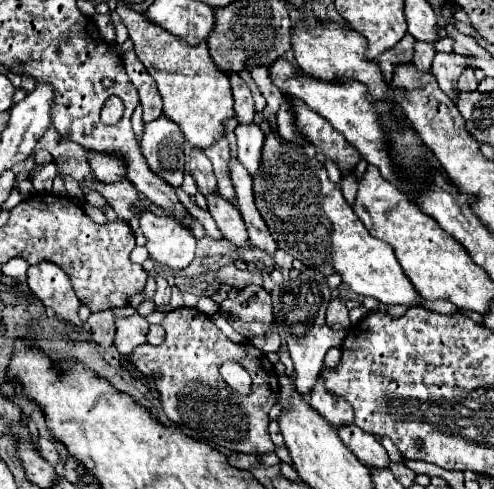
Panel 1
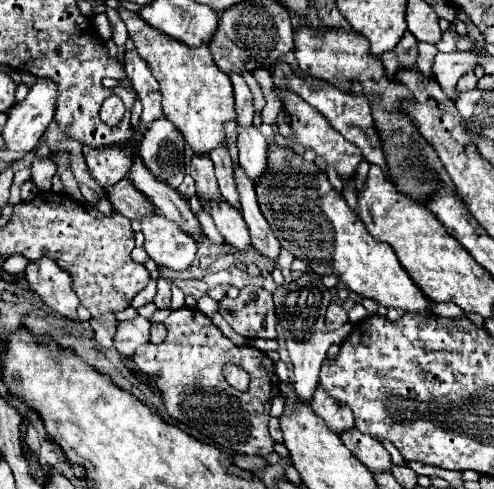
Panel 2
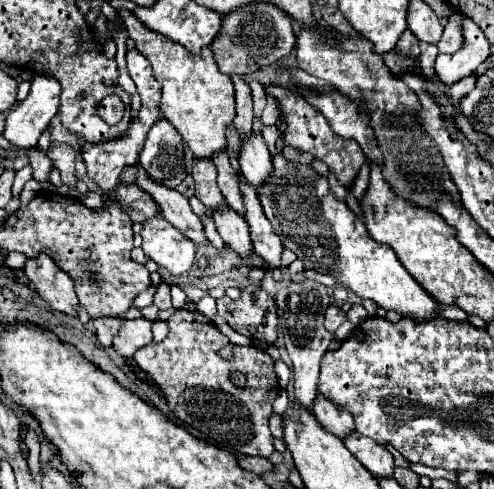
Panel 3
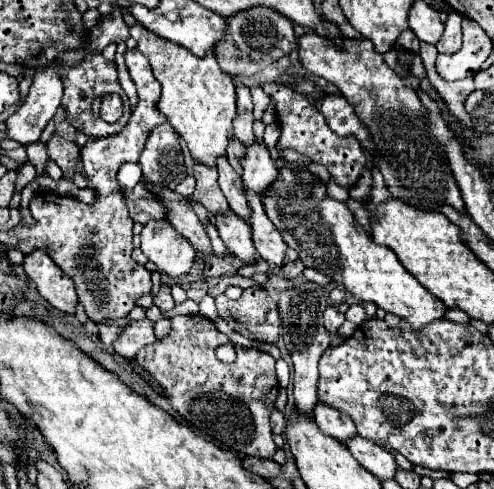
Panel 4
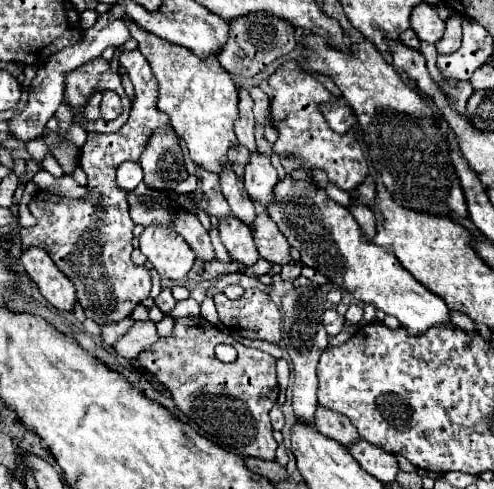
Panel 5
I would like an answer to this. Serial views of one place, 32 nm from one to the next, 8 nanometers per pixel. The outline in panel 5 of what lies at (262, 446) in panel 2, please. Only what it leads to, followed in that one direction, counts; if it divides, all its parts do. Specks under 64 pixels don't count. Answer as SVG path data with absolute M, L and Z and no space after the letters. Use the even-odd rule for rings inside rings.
M196 316L176 318L174 332L168 338L160 338L156 344L142 350L138 362L172 392L176 406L222 448L242 456L276 460L278 442L272 436L272 426L268 418L268 412L278 398L274 368L276 358L262 350L248 348L236 342L230 334ZM218 344L234 346L238 352L236 362L220 362L214 356L214 348Z

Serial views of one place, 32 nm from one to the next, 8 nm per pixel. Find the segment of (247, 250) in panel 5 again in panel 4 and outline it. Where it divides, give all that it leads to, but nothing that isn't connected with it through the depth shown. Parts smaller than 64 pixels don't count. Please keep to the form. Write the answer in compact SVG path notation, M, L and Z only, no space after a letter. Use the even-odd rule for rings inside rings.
M236 214L216 216L216 228L232 256L240 258L244 264L252 264L256 260L256 250L250 234L252 230L242 218L238 218Z

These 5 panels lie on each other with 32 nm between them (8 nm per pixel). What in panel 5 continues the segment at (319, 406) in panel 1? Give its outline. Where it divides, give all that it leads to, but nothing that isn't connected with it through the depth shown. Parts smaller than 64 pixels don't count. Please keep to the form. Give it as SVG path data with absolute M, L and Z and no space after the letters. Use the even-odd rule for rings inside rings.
M318 408L314 424L316 424L316 430L320 434L324 434L326 438L336 440L346 450L350 450L352 444L356 444L360 440L360 436L358 436L356 428L352 426L352 422L346 416L338 414L338 412L330 412L330 410Z

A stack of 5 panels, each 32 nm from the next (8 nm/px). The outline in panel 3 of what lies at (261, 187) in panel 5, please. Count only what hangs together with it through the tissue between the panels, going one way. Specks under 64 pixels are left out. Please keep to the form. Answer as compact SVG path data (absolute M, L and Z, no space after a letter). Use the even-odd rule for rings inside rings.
M252 134L246 142L242 142L240 168L242 168L244 180L248 180L248 184L256 190L260 188L260 184L264 184L272 176L272 172L274 172L272 156L270 156L262 136Z

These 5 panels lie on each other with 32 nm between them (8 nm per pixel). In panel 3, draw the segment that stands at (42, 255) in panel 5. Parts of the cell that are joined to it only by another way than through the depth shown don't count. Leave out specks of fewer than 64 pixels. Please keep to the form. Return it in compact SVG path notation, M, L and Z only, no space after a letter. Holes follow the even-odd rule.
M34 256L24 264L24 272L28 280L34 284L36 292L58 312L76 316L78 296L72 288L72 278L60 270L50 256Z

